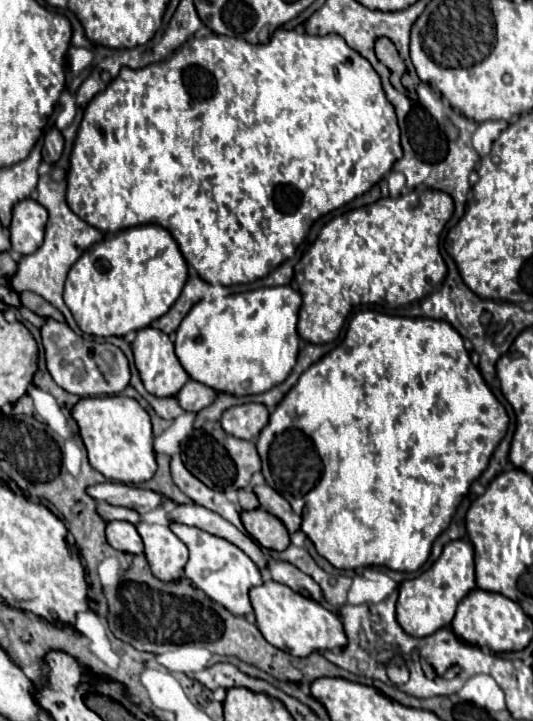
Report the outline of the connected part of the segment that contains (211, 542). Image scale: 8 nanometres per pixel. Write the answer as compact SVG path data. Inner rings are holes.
M169 522L169 526L189 548L189 562L185 566L185 576L197 588L205 590L205 594L209 598L223 604L231 614L245 616L245 614L253 612L251 600L249 600L249 590L263 582L261 572L255 566L255 562L243 550L235 548L235 544L231 544L223 538L211 536L199 528L191 528L191 526L177 524L177 522Z

